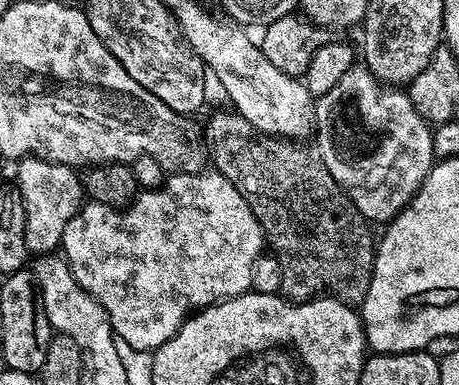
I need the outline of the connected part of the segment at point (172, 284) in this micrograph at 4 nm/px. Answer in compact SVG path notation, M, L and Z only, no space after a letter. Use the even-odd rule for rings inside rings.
M202 171L200 173L175 173L166 176L165 184L160 189L147 189L138 192L131 204L123 209L112 209L96 203L82 204L71 219L71 223L67 223L61 236L60 248L63 250L65 259L69 262L69 270L73 273L74 279L107 311L114 334L124 344L126 341L130 350L152 351L176 335L186 317L205 309L208 305L216 305L218 301L223 301L227 297L237 297L241 293L250 292L251 271L255 267L258 257L262 256L266 245L265 231L261 228L259 219L255 219L247 199L243 199L243 195L239 195L239 191L222 173Z

